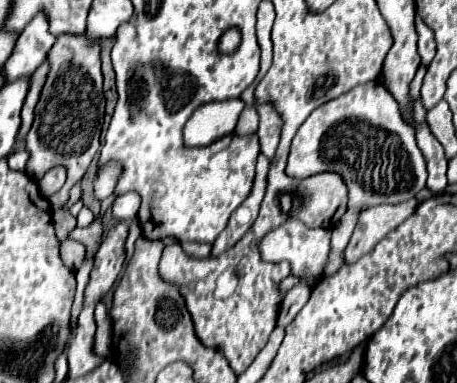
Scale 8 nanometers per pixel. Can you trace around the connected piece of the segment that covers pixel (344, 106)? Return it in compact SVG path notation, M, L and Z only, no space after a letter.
M370 81L364 85L354 87L352 91L324 103L316 111L310 113L310 117L302 123L298 129L296 137L292 139L290 155L288 155L288 165L286 165L286 175L292 179L306 179L318 173L338 173L348 187L348 211L344 217L338 221L338 225L332 229L332 243L330 243L330 255L328 263L324 267L324 277L334 275L342 265L344 265L344 249L350 241L350 235L356 227L360 209L368 209L372 205L380 203L398 203L398 201L408 201L412 199L418 191L426 187L426 165L424 165L424 155L420 149L416 149L416 139L412 137L412 129L404 125L400 111L396 109L396 99L380 85L380 81Z

